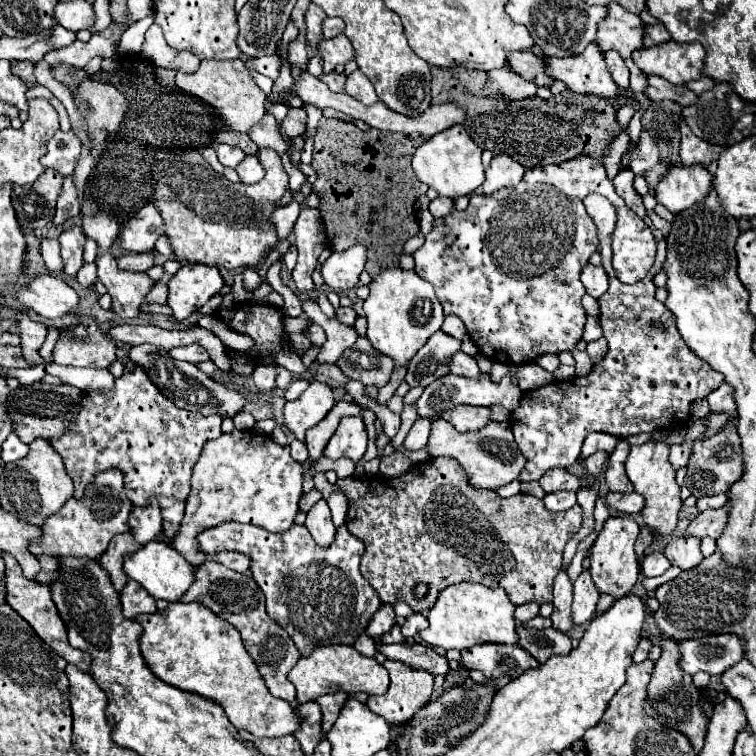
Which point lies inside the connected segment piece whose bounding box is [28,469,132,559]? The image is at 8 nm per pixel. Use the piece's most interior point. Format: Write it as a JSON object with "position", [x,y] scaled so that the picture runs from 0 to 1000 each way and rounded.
{"position":[111,698]}

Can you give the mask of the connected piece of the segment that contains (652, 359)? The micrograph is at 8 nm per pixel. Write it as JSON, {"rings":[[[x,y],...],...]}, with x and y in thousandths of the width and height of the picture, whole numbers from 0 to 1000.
{"rings":[[[823,224],[810,242],[828,271],[849,287],[861,303],[870,321],[865,351],[857,364],[839,377],[825,377],[817,372],[810,356],[808,327],[815,276],[802,261],[788,255],[778,258],[772,263],[772,274],[791,300],[791,333],[807,372],[807,382],[791,396],[791,423],[799,446],[804,448],[804,467],[775,499],[733,504],[690,522],[688,536],[675,546],[683,586],[696,604],[696,618],[688,626],[688,636],[712,636],[725,620],[762,612],[770,583],[775,573],[783,570],[799,570],[812,578],[833,578],[849,570],[862,573],[868,567],[902,567],[913,552],[913,533],[921,528],[934,528],[937,520],[950,515],[958,504],[955,493],[944,491],[934,478],[926,478],[926,472],[910,462],[894,435],[894,419],[878,401],[865,396],[868,380],[862,366],[865,358],[876,358],[876,348],[881,343],[881,316],[854,284],[849,261],[839,253],[836,239],[839,229],[833,224]]]}

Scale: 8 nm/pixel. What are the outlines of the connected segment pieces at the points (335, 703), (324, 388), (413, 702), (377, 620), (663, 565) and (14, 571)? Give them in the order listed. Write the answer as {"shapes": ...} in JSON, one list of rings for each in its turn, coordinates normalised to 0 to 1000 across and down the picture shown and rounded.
{"shapes":[[[[442,917],[442,919],[426,919],[418,925],[418,930],[423,933],[426,940],[426,967],[434,970],[437,962],[442,959],[442,954],[447,951],[447,943],[452,938],[452,933],[458,930],[460,919],[458,917]]],[[[413,504],[410,512],[392,528],[376,536],[378,565],[392,575],[392,581],[402,583],[405,567],[415,565],[421,557],[431,552],[431,546],[442,538],[439,515],[426,504]]],[[[508,874],[516,890],[516,911],[505,922],[487,922],[487,935],[516,959],[534,959],[571,922],[574,893],[563,885],[545,885],[529,874]]],[[[505,800],[503,808],[497,808],[497,813],[492,813],[492,821],[487,824],[484,840],[489,840],[492,845],[500,845],[505,837],[516,835],[521,824],[524,824],[524,813],[521,813],[519,800]]],[[[860,731],[849,739],[849,755],[854,763],[868,763],[868,761],[876,761],[878,755],[886,753],[886,742],[873,731]]],[[[3,731],[3,739],[8,745],[8,798],[32,819],[37,821],[37,827],[48,835],[48,840],[63,851],[79,869],[85,869],[90,877],[106,882],[108,888],[116,888],[119,885],[119,866],[111,864],[111,861],[103,861],[98,858],[93,851],[90,851],[90,843],[87,843],[87,829],[74,808],[74,800],[69,795],[69,787],[63,782],[61,774],[56,771],[48,771],[48,769],[37,769],[29,755],[26,755],[26,747],[21,745],[21,739],[11,731]]]]}

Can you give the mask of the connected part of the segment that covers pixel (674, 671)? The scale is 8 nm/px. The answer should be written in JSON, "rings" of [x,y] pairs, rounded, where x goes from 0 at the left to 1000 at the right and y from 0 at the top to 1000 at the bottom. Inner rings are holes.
{"rings":[[[873,837],[873,843],[876,843],[876,851],[873,851],[876,866],[873,866],[873,872],[865,877],[865,885],[862,885],[862,898],[860,898],[860,903],[857,903],[857,922],[854,922],[854,927],[852,927],[852,940],[854,940],[860,948],[865,948],[868,954],[873,954],[876,959],[889,962],[889,964],[897,964],[899,970],[905,970],[905,972],[915,980],[918,993],[926,996],[926,991],[929,991],[929,985],[931,985],[931,975],[934,975],[934,956],[937,956],[937,951],[931,948],[931,943],[929,943],[929,938],[926,938],[926,933],[923,933],[923,930],[926,930],[926,914],[918,909],[915,893],[905,890],[905,888],[899,885],[899,880],[897,880],[897,874],[899,874],[899,856],[894,853],[894,848],[878,843],[876,837]]]}

